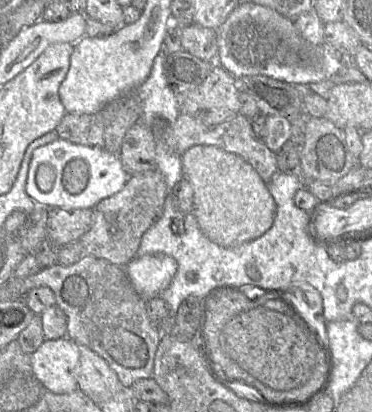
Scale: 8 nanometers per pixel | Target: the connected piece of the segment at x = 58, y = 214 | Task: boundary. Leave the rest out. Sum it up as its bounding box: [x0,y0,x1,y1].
[47,208,93,245]

